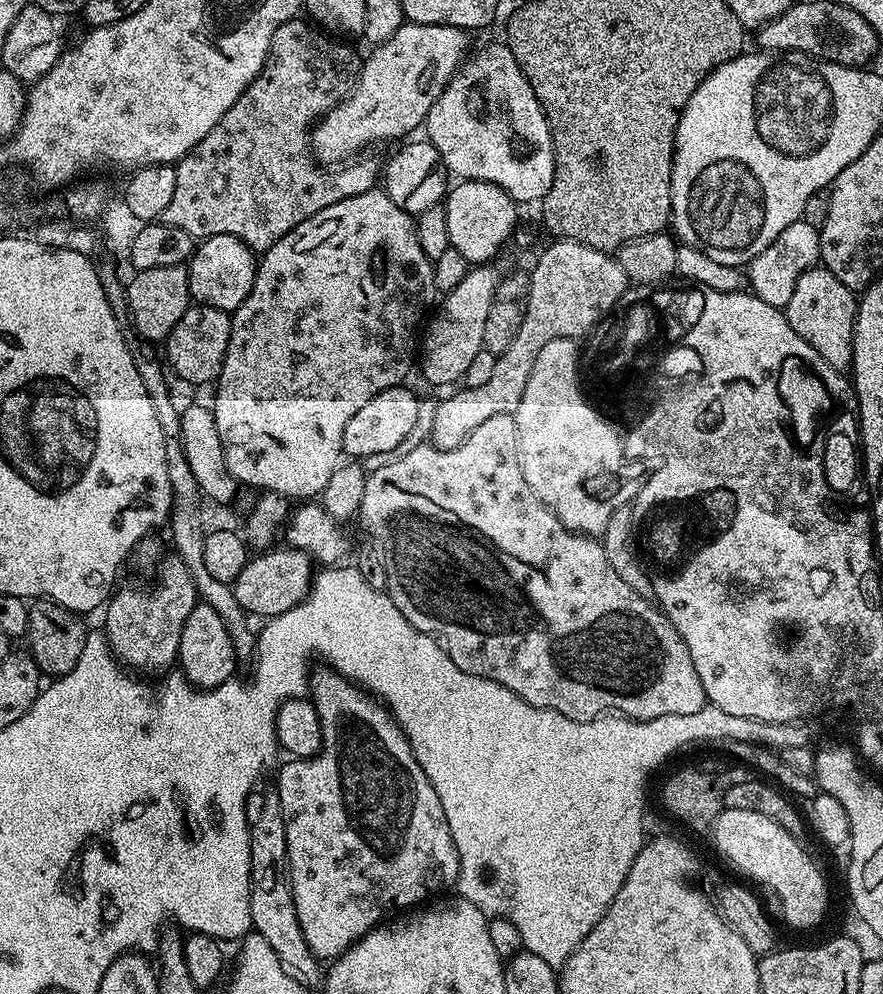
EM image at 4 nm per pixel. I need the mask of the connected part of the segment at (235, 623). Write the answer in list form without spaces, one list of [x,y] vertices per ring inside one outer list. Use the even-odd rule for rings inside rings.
[[[140,346],[136,348],[134,355],[138,366],[138,378],[142,378],[142,386],[146,386],[146,394],[154,406],[154,414],[158,414],[158,426],[162,426],[162,434],[166,442],[166,474],[170,474],[170,486],[172,487],[172,514],[170,517],[170,529],[172,528],[172,544],[176,547],[175,555],[190,570],[190,578],[194,578],[196,595],[201,601],[210,606],[218,613],[218,618],[226,622],[226,632],[230,634],[230,642],[236,651],[237,661],[251,661],[256,655],[257,629],[248,625],[250,616],[238,604],[232,584],[218,582],[218,578],[212,577],[206,571],[206,538],[208,532],[204,528],[204,512],[200,509],[202,493],[198,482],[194,482],[194,473],[190,470],[190,462],[186,462],[186,454],[182,450],[180,441],[180,413],[181,409],[176,408],[172,396],[168,393],[168,380],[164,377],[166,368],[163,363],[156,361],[155,347]]]

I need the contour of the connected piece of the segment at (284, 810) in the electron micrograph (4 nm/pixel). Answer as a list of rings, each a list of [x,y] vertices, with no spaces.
[[[320,666],[320,668],[311,673],[310,676],[310,699],[313,706],[316,708],[316,713],[320,719],[320,725],[322,726],[322,738],[324,739],[323,749],[317,756],[309,756],[307,758],[292,758],[287,762],[289,764],[281,763],[280,777],[277,778],[276,784],[274,784],[275,791],[280,794],[280,816],[284,819],[284,825],[286,826],[286,850],[288,851],[288,868],[292,872],[292,889],[294,890],[294,904],[296,906],[296,913],[298,914],[298,926],[302,926],[302,934],[306,934],[306,942],[310,946],[310,950],[316,955],[317,960],[321,962],[332,962],[337,958],[344,955],[349,948],[353,948],[357,942],[366,935],[367,932],[371,932],[373,928],[377,927],[395,908],[404,908],[400,910],[412,910],[417,906],[423,905],[427,896],[436,896],[439,892],[444,892],[449,887],[450,889],[455,885],[456,880],[460,876],[460,859],[458,858],[458,850],[454,846],[454,838],[450,834],[450,826],[446,822],[446,814],[442,814],[442,802],[438,802],[438,794],[434,790],[434,786],[430,786],[430,778],[426,778],[426,770],[422,770],[422,766],[418,762],[418,758],[414,754],[414,750],[410,746],[410,742],[406,738],[406,734],[400,728],[400,724],[392,716],[392,713],[388,711],[387,707],[377,697],[369,694],[365,689],[349,682],[345,677],[341,676],[338,672],[333,672],[331,667]]]

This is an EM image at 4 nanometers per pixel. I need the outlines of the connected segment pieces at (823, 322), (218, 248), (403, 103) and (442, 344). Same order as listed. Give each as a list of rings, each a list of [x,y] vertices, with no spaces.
[[[817,266],[798,278],[798,286],[794,286],[794,294],[782,311],[790,326],[794,326],[794,334],[798,334],[802,342],[814,346],[817,356],[826,358],[831,368],[848,370],[852,366],[857,303],[858,296],[853,289],[842,286],[828,268]]]
[[[218,234],[203,237],[195,245],[192,258],[186,264],[192,300],[197,304],[214,306],[229,314],[235,312],[254,286],[257,263],[257,253],[243,244],[237,236]]]
[[[406,22],[398,30],[394,30],[394,34],[390,34],[390,38],[386,38],[386,42],[375,45],[371,49],[368,60],[366,59],[360,65],[360,75],[357,76],[355,84],[352,86],[352,91],[332,108],[324,117],[315,125],[315,128],[310,134],[310,151],[317,161],[324,166],[340,166],[345,162],[351,161],[353,158],[359,157],[363,148],[368,148],[371,144],[380,144],[383,140],[396,140],[395,142],[403,141],[405,138],[411,137],[416,127],[423,125],[428,118],[428,111],[434,106],[434,102],[442,94],[442,90],[448,87],[448,83],[452,81],[456,74],[457,68],[464,63],[469,55],[470,47],[468,48],[469,33],[462,28],[454,26],[442,26],[441,24],[413,24]]]
[[[477,265],[469,269],[466,278],[458,286],[449,289],[447,296],[440,308],[435,309],[436,314],[433,316],[426,334],[422,336],[420,344],[420,357],[418,368],[421,368],[425,380],[434,386],[448,386],[454,382],[459,383],[470,366],[472,359],[483,349],[486,318],[489,317],[490,306],[493,302],[493,296],[496,293],[500,281],[500,274],[492,268],[493,265]]]

